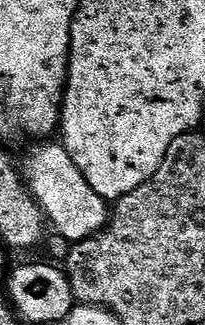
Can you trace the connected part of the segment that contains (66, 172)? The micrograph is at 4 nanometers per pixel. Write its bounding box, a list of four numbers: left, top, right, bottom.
[22,142,110,242]

